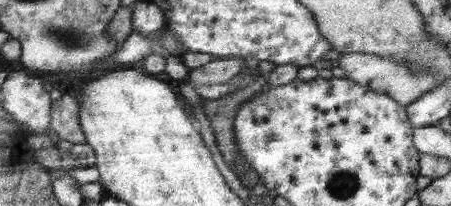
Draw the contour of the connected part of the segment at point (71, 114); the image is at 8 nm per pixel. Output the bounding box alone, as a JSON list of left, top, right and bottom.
[52,95,88,144]

